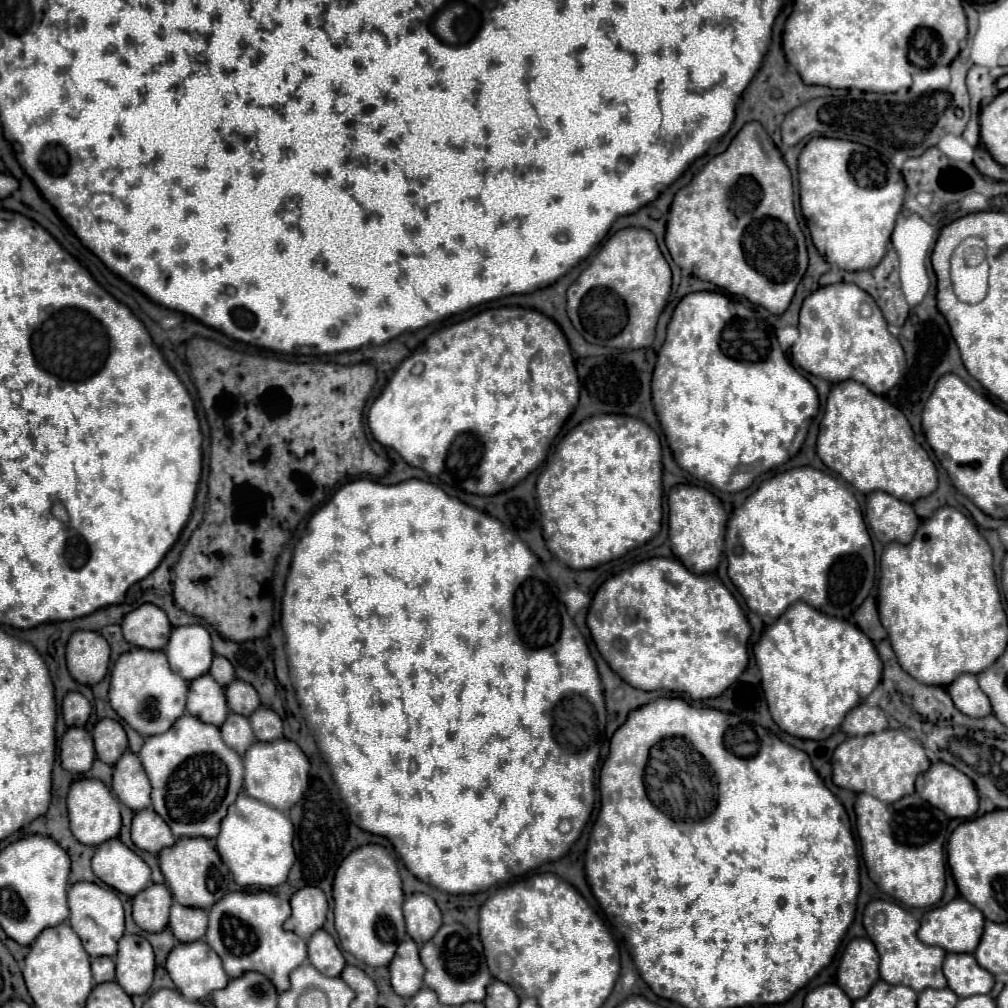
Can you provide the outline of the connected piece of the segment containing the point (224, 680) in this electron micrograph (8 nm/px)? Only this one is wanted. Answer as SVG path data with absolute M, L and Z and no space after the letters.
M215 656L213 658L213 664L209 668L209 674L221 684L221 686L227 686L233 678L235 678L235 670L231 666L231 662L223 656Z

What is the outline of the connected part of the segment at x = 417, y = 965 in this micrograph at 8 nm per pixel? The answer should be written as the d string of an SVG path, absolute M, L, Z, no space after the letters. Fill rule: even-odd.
M407 938L397 946L397 952L389 964L391 986L399 996L413 996L423 986L425 966L419 960L419 946Z

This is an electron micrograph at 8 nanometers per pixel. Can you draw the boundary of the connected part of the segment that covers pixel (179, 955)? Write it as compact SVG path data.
M195 940L189 944L177 944L165 962L165 970L169 972L171 980L175 982L177 990L187 998L187 1000L201 1000L207 998L213 990L217 988L225 988L225 984L229 982L229 976L223 970L221 958L213 952L213 948L209 948L209 944L205 944L203 940Z

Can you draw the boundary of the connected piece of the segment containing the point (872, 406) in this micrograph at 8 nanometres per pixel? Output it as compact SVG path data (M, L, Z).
M855 380L831 386L817 438L817 454L829 470L865 494L883 490L899 500L915 502L937 488L937 468L927 450L915 442L905 414Z

